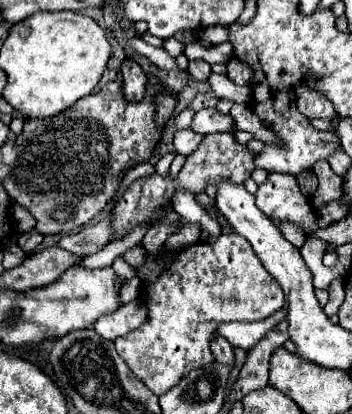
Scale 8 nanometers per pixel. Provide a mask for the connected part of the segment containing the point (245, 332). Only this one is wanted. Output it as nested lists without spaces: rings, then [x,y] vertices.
[[[286,307],[274,313],[272,317],[256,321],[256,323],[222,323],[218,327],[218,333],[226,337],[234,347],[250,351],[284,317],[286,317]]]

